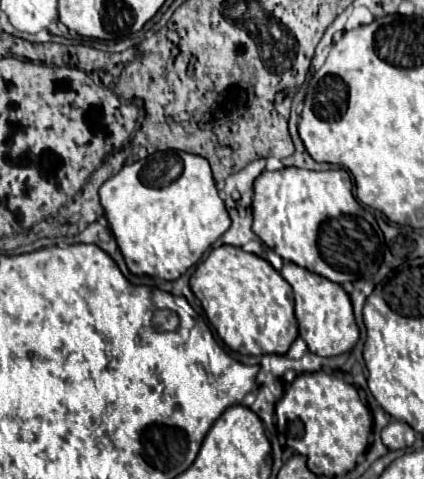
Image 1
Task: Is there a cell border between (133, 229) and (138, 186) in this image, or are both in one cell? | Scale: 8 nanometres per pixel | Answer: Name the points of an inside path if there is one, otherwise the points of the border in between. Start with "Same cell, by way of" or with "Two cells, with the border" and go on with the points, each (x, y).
Same cell, by way of (129, 208)

